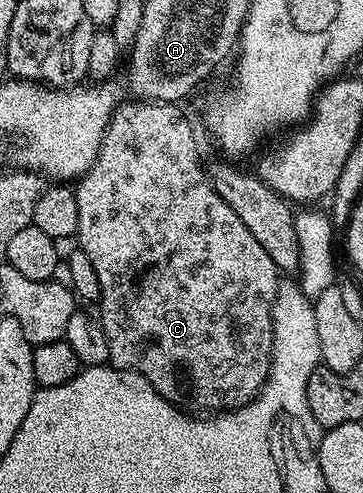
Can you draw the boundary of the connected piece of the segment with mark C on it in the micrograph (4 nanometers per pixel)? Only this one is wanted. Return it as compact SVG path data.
M123 101L115 110L98 159L94 161L90 171L82 175L76 186L76 204L80 208L76 246L84 252L84 256L88 256L88 260L92 260L92 267L99 280L100 305L102 304L100 321L108 340L109 365L115 370L131 370L144 376L144 380L148 380L148 384L152 384L152 388L156 388L156 392L164 396L164 400L187 412L238 410L262 391L270 374L270 357L274 351L272 308L278 295L279 268L272 256L264 252L256 236L252 236L252 232L244 228L244 220L240 220L240 216L236 216L236 212L232 212L232 208L228 208L228 204L220 200L216 188L212 188L207 167L204 162L202 166L202 158L198 155L194 130L190 127L189 120L178 111L179 107L169 102L129 101Z

